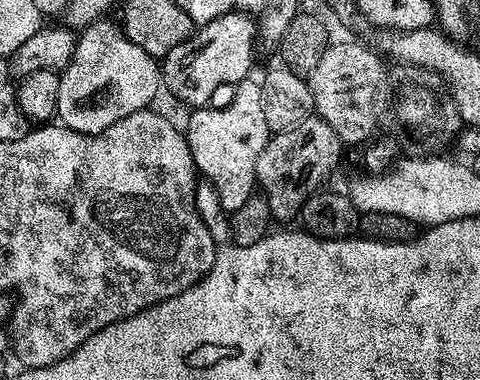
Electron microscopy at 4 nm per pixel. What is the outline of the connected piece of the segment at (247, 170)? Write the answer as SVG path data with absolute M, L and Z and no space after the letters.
M248 79L234 86L231 102L220 109L199 107L185 124L185 136L198 176L212 185L220 205L228 215L237 211L256 192L257 155L266 147L272 136L261 111L261 84Z

